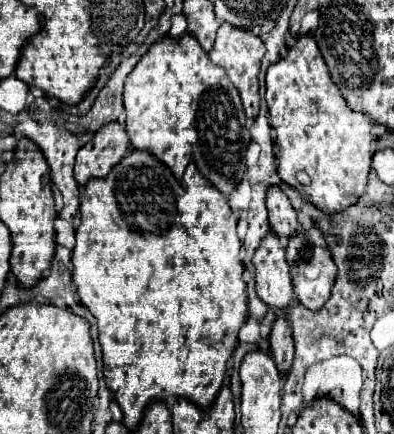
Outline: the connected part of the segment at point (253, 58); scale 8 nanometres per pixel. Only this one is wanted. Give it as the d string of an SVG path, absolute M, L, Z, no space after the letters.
M222 24L218 28L218 34L216 34L216 42L214 42L214 48L210 52L210 60L216 64L216 66L222 66L230 78L230 82L236 86L236 90L240 92L240 98L242 98L242 104L244 104L244 110L246 110L246 116L250 120L256 120L258 116L258 110L260 110L260 98L258 98L258 70L260 70L260 62L264 58L264 42L260 40L260 36L252 34L250 30L240 30L240 28L234 28L230 24Z

